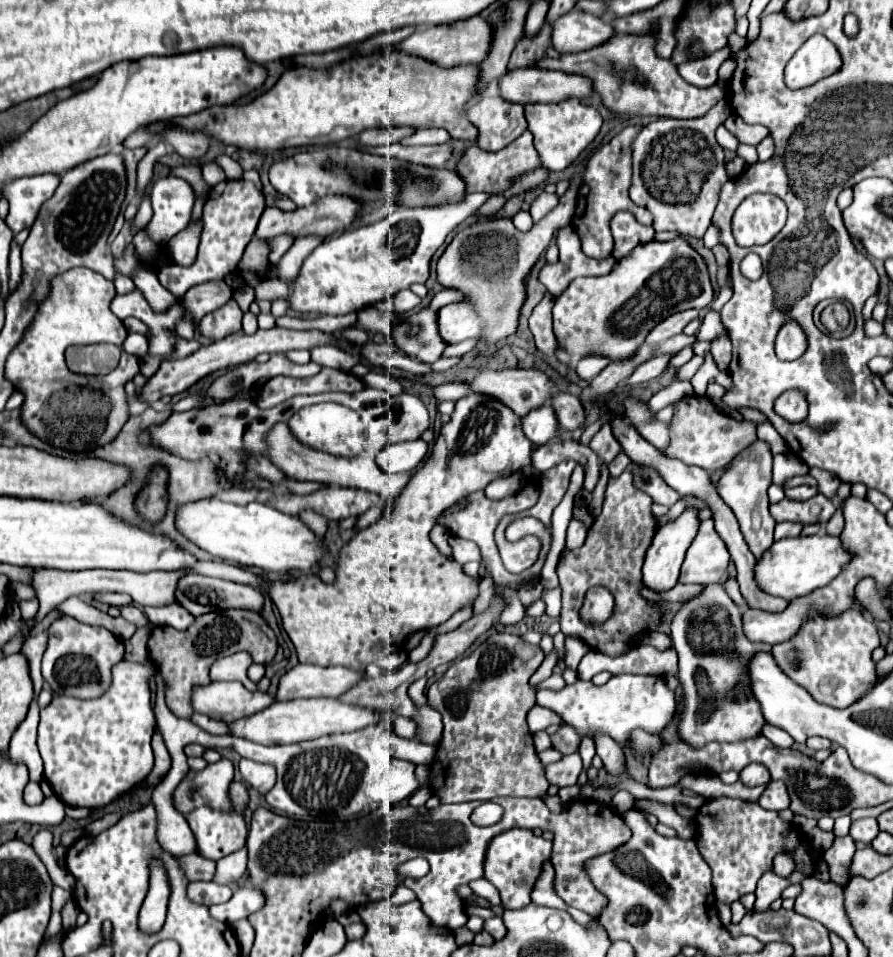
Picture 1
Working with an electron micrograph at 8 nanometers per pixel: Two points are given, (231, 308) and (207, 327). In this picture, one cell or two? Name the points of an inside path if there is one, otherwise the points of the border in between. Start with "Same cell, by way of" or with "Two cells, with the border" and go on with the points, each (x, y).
Same cell, by way of (222, 327)

